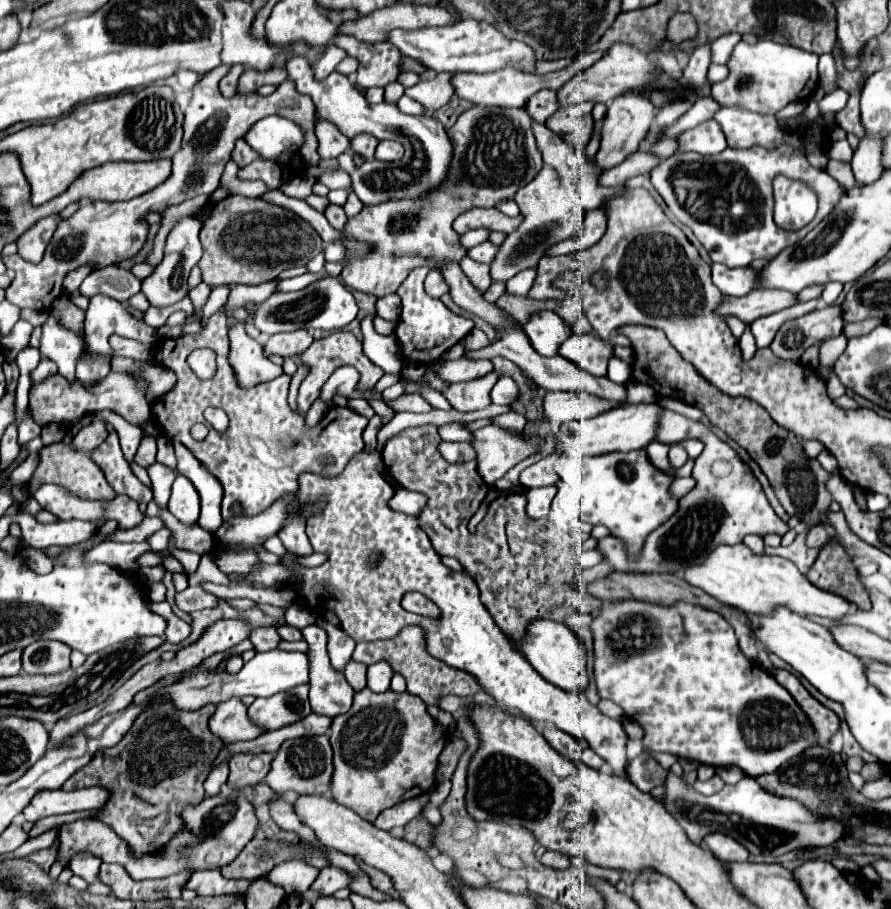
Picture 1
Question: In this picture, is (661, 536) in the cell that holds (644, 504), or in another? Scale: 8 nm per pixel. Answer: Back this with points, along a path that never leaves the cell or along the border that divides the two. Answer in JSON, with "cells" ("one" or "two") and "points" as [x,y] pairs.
{"cells":"two","points":[[637,556],[639,556],[639,552],[642,550],[646,537],[678,511],[679,498]]}

